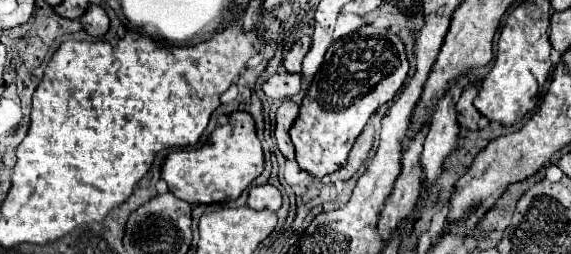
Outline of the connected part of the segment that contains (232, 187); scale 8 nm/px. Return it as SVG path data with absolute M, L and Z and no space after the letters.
M233 112L229 116L229 122L225 126L219 126L209 136L207 144L195 150L173 150L161 170L161 178L167 182L169 192L177 198L189 202L189 204L227 204L235 202L245 188L251 186L251 182L263 172L263 148L257 138L257 128L247 112Z

